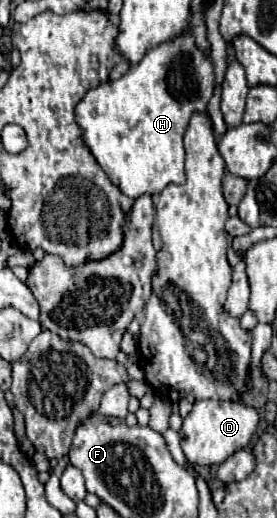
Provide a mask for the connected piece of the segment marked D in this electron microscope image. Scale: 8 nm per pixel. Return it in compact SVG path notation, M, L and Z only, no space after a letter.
M197 401L191 409L191 413L183 419L183 427L179 431L181 435L181 449L193 465L219 465L235 451L247 447L257 431L259 425L259 413L241 403L241 401Z

